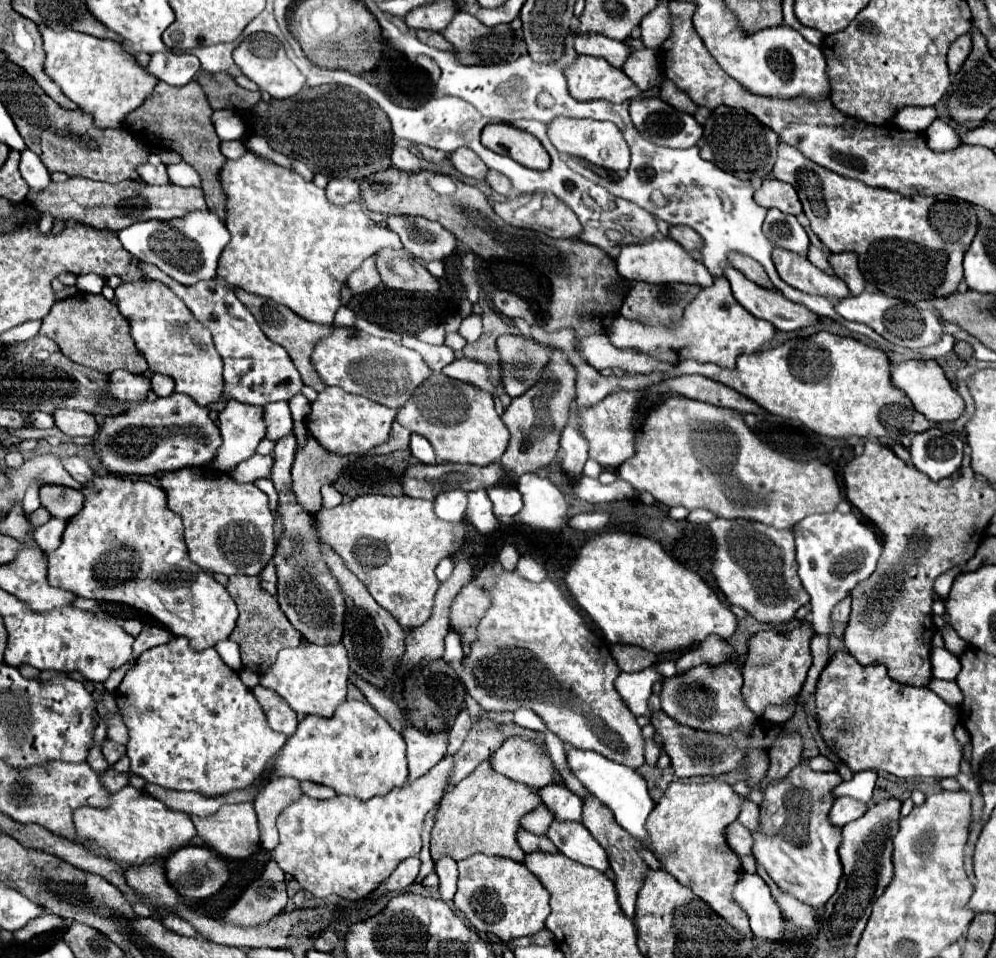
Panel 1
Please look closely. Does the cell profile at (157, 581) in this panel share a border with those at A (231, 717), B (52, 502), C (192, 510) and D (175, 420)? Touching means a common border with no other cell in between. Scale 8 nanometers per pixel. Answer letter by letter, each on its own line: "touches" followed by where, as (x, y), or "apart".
A: touches (190, 645)
B: touches (81, 508)
C: touches (183, 534)
D: touches (114, 474)

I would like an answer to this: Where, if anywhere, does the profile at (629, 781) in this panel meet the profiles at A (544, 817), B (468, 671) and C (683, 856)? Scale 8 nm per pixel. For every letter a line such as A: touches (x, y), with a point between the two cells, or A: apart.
A: apart
B: touches (603, 755)
C: touches (645, 825)

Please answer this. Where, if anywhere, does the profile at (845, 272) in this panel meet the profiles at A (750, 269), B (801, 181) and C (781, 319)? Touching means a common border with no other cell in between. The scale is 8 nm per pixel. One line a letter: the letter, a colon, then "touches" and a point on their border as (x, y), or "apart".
A: apart
B: touches (858, 263)
C: apart

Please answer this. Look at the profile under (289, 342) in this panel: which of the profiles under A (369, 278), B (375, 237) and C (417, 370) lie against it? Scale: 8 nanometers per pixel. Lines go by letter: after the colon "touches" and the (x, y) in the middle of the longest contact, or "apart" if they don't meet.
A: apart
B: touches (283, 305)
C: touches (310, 359)

